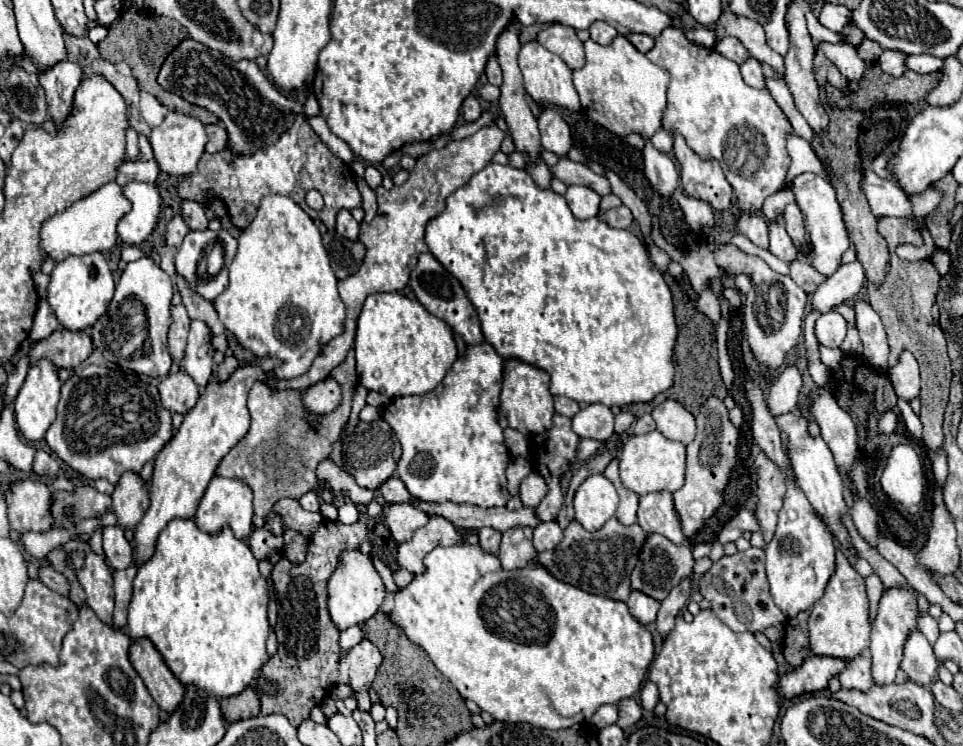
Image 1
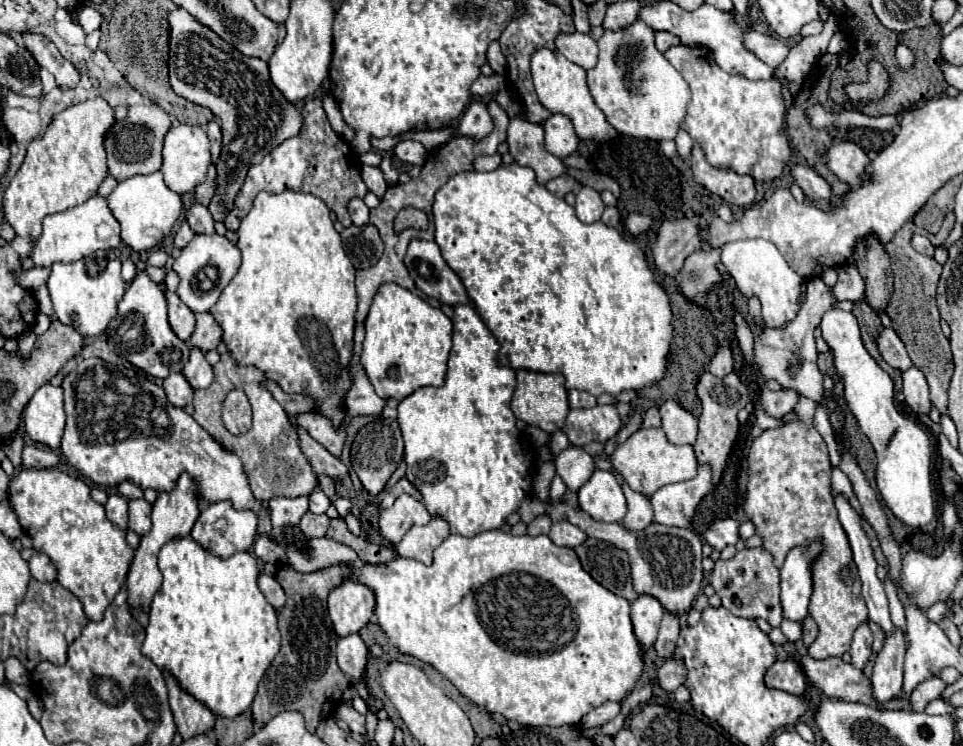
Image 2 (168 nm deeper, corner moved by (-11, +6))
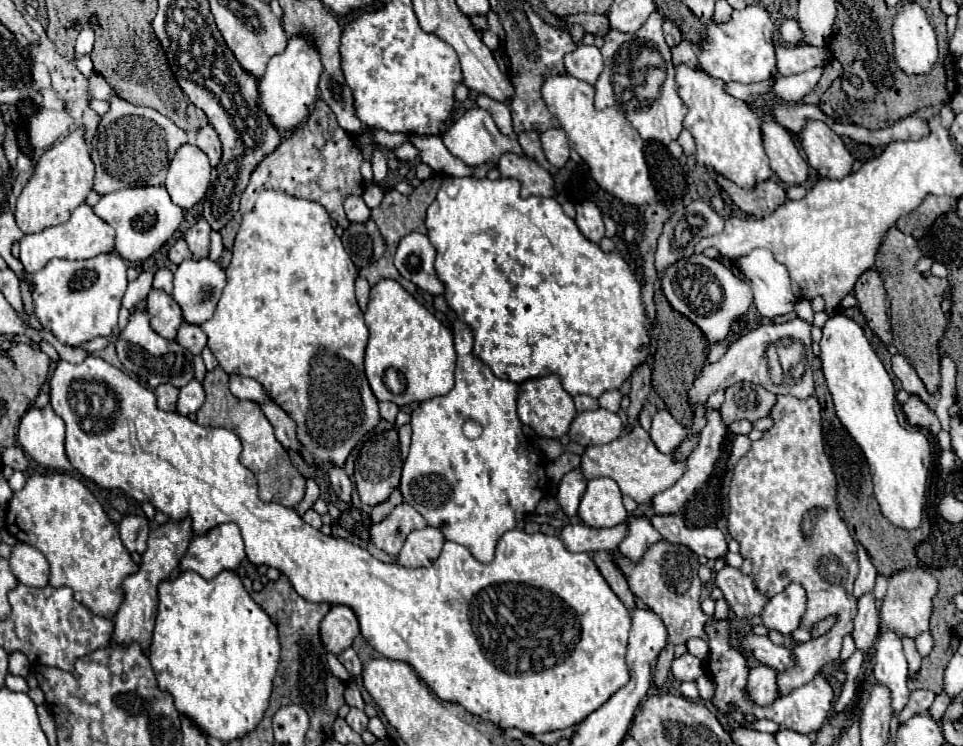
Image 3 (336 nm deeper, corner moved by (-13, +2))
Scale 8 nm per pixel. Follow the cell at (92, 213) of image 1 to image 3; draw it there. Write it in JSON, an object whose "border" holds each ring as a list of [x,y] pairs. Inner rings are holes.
{"border":[[[83,203],[71,213],[71,219],[67,223],[47,227],[41,233],[25,235],[19,241],[19,245],[21,245],[19,259],[25,267],[25,271],[33,275],[33,273],[41,271],[55,257],[73,261],[73,259],[89,259],[89,257],[95,257],[101,253],[111,253],[115,249],[115,229],[109,223],[105,223],[101,217],[97,217],[91,205]]]}

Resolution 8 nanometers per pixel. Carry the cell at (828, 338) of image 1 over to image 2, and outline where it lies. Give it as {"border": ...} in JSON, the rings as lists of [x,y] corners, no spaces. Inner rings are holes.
{"border":[[[829,309],[821,321],[821,333],[833,353],[833,365],[839,377],[859,377],[859,381],[841,381],[845,403],[859,423],[859,431],[867,435],[877,457],[877,493],[897,521],[909,527],[925,527],[933,515],[931,491],[931,443],[927,433],[913,421],[903,419],[893,405],[893,379],[867,353],[857,319],[843,309]]]}

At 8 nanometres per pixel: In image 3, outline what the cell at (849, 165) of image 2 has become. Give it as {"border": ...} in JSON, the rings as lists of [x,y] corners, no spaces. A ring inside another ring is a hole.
{"border":[[[809,121],[801,131],[801,145],[807,155],[807,161],[817,173],[825,179],[841,179],[851,173],[853,155],[823,121]]]}

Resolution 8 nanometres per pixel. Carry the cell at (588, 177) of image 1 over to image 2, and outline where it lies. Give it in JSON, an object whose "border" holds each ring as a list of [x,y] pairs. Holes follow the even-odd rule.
{"border":[[[525,115],[511,119],[507,129],[507,145],[517,165],[535,171],[539,185],[567,173],[563,161],[551,155],[543,145],[543,127],[525,119]]]}

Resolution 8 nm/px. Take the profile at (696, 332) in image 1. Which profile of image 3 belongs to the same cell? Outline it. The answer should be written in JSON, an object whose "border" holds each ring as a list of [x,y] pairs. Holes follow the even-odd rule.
{"border":[[[661,289],[655,291],[655,305],[657,305],[657,327],[659,333],[653,343],[653,369],[652,388],[667,405],[669,413],[681,421],[681,425],[691,427],[693,425],[693,407],[689,405],[689,389],[695,381],[695,377],[701,373],[707,353],[709,353],[709,341],[703,335],[703,331],[685,315],[675,311]]]}

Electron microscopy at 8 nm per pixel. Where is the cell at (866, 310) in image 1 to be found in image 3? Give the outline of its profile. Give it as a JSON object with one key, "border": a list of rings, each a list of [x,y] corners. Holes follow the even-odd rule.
{"border":[[[893,355],[891,357],[891,365],[893,365],[893,373],[895,373],[895,377],[901,381],[901,385],[903,385],[903,389],[907,391],[907,393],[913,393],[913,395],[919,395],[925,403],[929,403],[931,407],[935,405],[935,401],[933,401],[933,397],[929,395],[929,393],[925,393],[925,385],[921,385],[921,379],[917,377],[917,373],[915,373],[915,369],[909,365],[909,361],[903,357],[903,355]]]}

